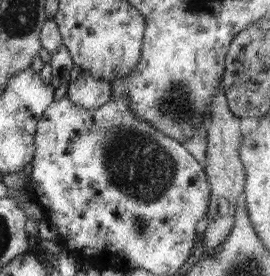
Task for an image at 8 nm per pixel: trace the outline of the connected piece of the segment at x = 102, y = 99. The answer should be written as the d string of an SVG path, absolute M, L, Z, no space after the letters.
M82 70L76 81L68 83L67 98L82 109L98 109L111 99L111 83L112 80L98 80Z

